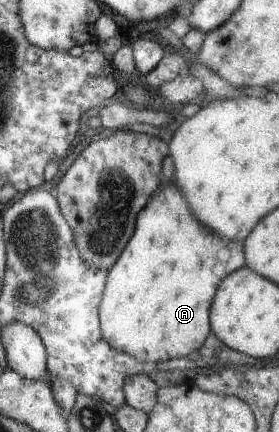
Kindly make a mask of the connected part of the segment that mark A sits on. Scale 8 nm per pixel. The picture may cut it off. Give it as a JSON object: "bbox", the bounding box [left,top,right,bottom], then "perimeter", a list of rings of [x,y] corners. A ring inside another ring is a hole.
{"bbox":[98,182,244,363],"perimeter":[[[171,182],[171,184],[163,186],[159,192],[152,194],[151,198],[145,203],[145,206],[137,213],[134,231],[129,237],[128,243],[123,247],[117,260],[113,263],[113,266],[110,266],[108,273],[105,276],[106,281],[102,292],[102,299],[98,304],[98,319],[100,320],[102,337],[105,339],[105,342],[108,342],[108,345],[115,348],[115,350],[132,354],[137,360],[140,360],[143,363],[179,358],[180,356],[185,356],[186,354],[193,352],[193,350],[197,350],[211,332],[208,312],[218,285],[225,276],[235,269],[243,267],[244,264],[243,241],[232,241],[218,237],[217,234],[212,233],[209,229],[200,225],[197,222],[197,219],[192,215],[184,194],[179,192],[176,184]]]}

